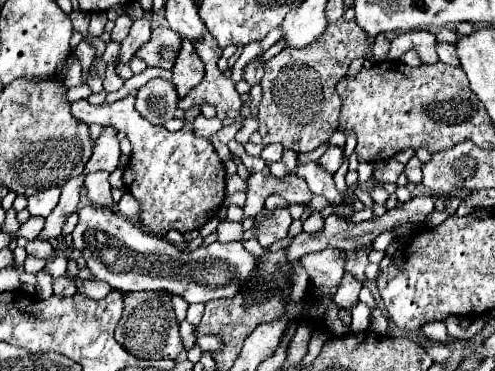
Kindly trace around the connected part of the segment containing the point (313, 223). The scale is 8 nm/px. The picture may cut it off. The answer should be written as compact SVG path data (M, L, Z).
M312 212L308 220L304 220L304 230L306 232L318 232L324 226L324 220L320 216L320 212Z

